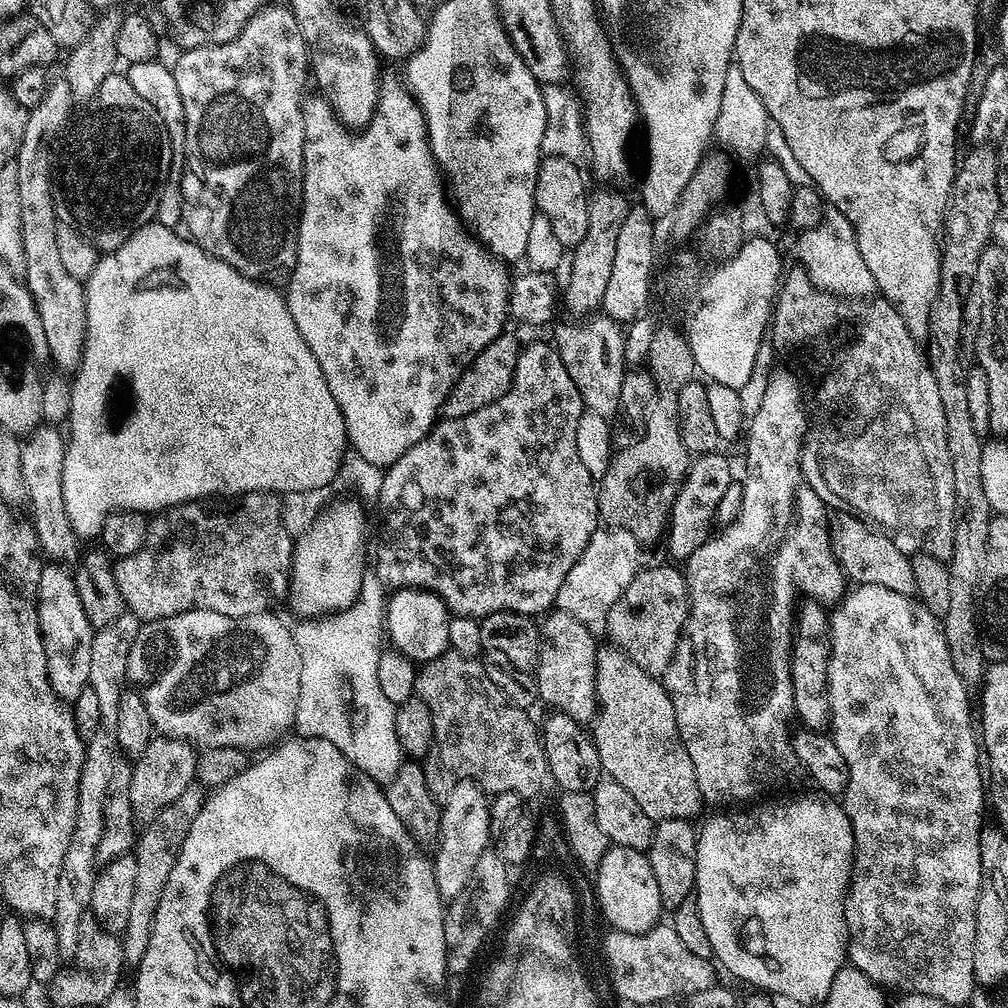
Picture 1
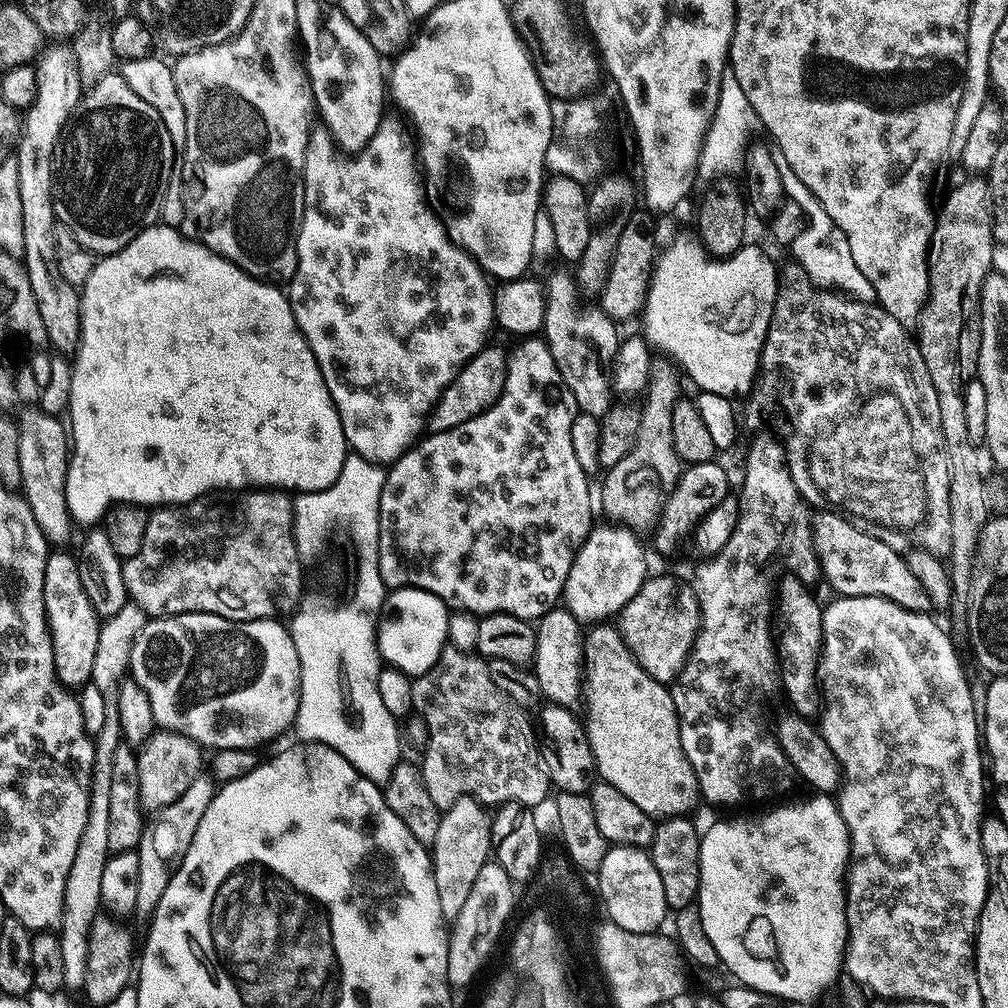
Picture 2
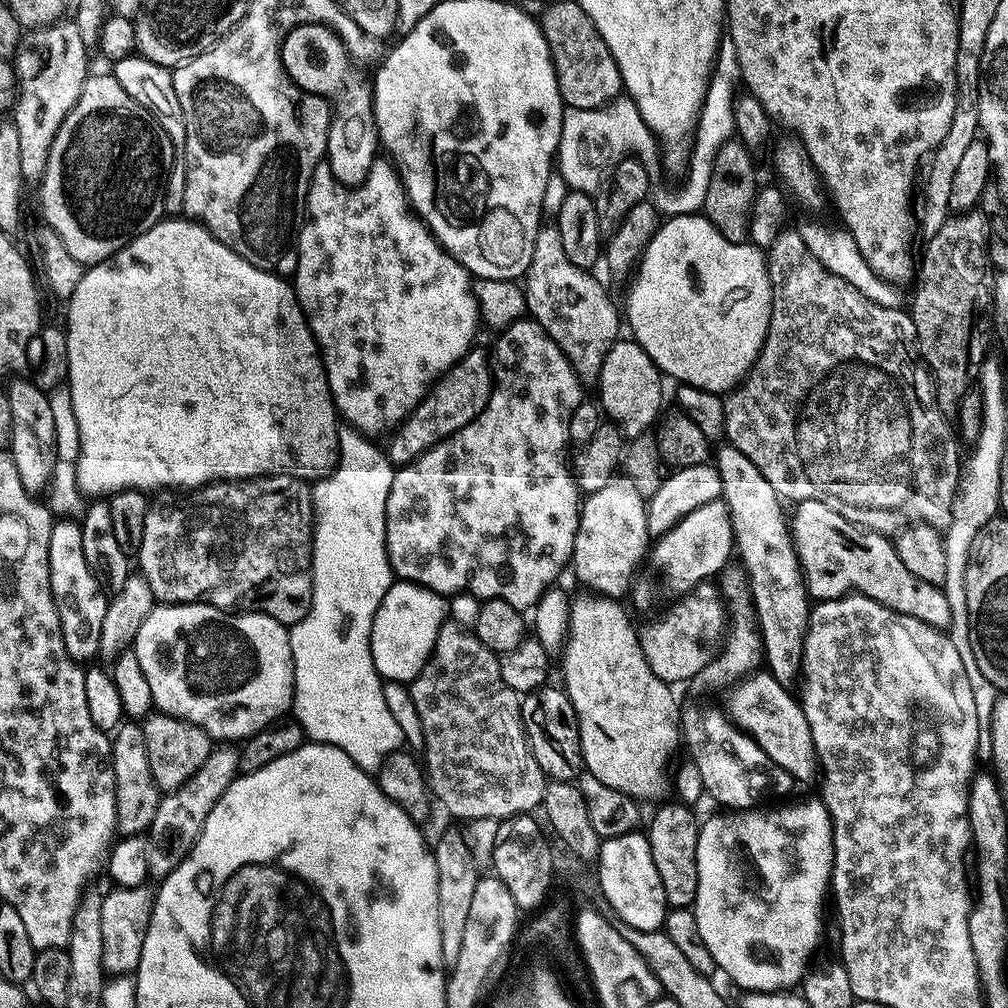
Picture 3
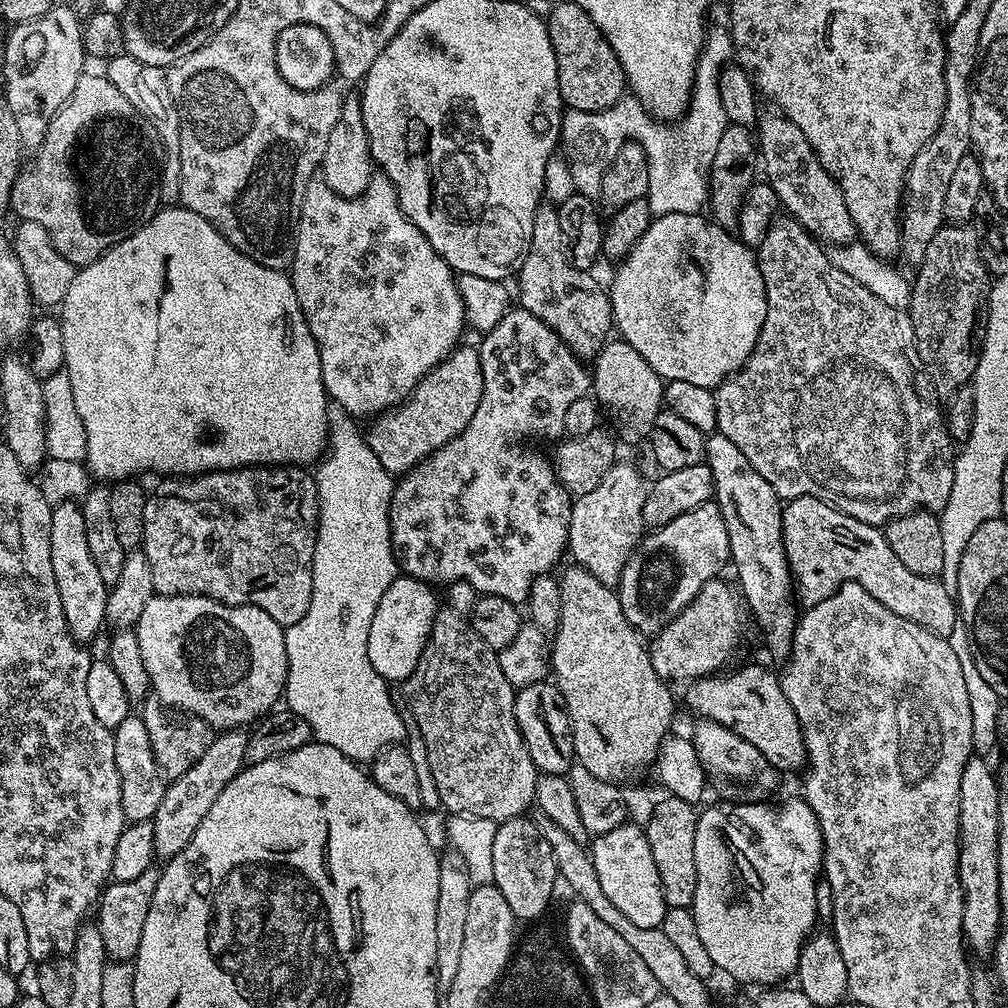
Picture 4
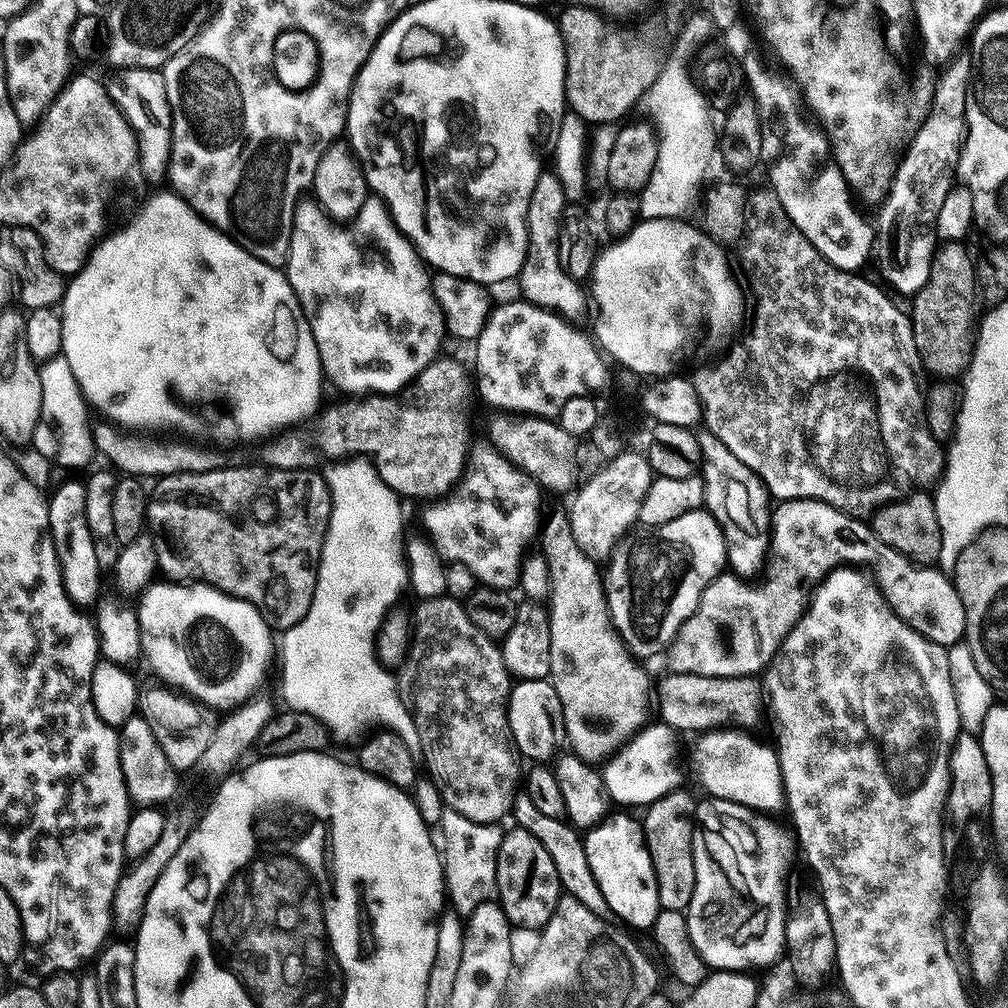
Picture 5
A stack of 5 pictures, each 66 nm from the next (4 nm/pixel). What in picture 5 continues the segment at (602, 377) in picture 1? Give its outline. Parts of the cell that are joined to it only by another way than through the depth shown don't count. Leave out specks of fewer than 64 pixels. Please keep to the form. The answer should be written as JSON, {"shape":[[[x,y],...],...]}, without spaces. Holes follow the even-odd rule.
{"shape":[[[552,170],[541,171],[538,182],[534,182],[534,194],[530,194],[530,210],[526,216],[526,226],[528,227],[528,249],[524,265],[518,277],[520,284],[519,295],[530,304],[536,304],[539,308],[546,308],[556,313],[557,316],[564,317],[569,322],[580,322],[584,315],[590,310],[590,296],[585,285],[574,279],[560,264],[560,225],[564,218],[566,207],[566,195],[563,192],[562,182],[556,177]]]}

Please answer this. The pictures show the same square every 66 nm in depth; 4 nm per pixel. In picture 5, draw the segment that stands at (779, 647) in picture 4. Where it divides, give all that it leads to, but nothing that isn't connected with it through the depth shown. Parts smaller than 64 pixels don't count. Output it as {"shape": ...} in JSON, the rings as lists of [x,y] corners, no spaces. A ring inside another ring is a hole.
{"shape":[[[707,430],[699,433],[700,437],[700,458],[702,461],[702,475],[704,477],[704,502],[703,507],[718,522],[718,526],[724,535],[724,545],[728,551],[727,567],[735,575],[741,578],[753,578],[765,571],[766,561],[770,555],[772,543],[772,510],[773,505],[768,504],[770,493],[763,481],[756,476],[754,470],[750,470],[741,459],[736,458],[722,444],[714,434]]]}

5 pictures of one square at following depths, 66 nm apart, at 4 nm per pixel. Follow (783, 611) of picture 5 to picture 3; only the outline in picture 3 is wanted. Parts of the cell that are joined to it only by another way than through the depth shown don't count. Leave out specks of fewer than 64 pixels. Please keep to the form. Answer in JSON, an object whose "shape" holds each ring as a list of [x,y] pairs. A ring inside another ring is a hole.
{"shape":[[[820,498],[801,499],[795,505],[796,513],[790,516],[792,545],[804,571],[809,597],[819,602],[859,594],[898,614],[918,618],[926,622],[929,628],[947,629],[950,602],[946,602],[943,587],[914,578],[914,574],[902,566],[896,545],[887,535],[847,521],[831,503],[823,502],[828,503]],[[708,582],[697,584],[683,598],[677,599],[673,608],[666,609],[657,620],[652,620],[644,629],[639,629],[640,648],[648,659],[650,670],[654,670],[658,679],[665,680],[670,686],[677,686],[691,676],[692,679],[699,677],[710,659],[709,653],[704,653],[704,644],[714,643],[716,635],[717,640],[721,635],[726,622],[726,610],[718,597],[717,589],[712,589],[712,586]]]}

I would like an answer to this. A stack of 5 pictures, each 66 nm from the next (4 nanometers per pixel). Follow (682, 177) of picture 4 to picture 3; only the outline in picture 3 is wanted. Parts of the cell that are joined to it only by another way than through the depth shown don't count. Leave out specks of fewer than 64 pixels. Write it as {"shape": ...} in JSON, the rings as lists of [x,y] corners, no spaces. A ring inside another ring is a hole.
{"shape":[[[723,35],[718,46],[718,52],[716,59],[714,59],[714,66],[712,68],[712,74],[710,76],[710,84],[708,86],[707,94],[705,96],[705,102],[701,108],[700,116],[696,124],[696,129],[692,135],[692,141],[690,144],[690,151],[688,154],[688,161],[686,164],[686,182],[684,188],[680,188],[670,194],[660,194],[654,198],[654,203],[657,209],[665,215],[691,215],[701,211],[703,209],[703,202],[706,198],[706,190],[708,190],[708,184],[710,182],[712,174],[713,160],[721,146],[728,142],[735,135],[734,126],[734,103],[736,101],[736,93],[734,90],[738,88],[738,81],[740,80],[740,67],[738,66],[737,50],[734,47],[734,42],[731,35]]]}

